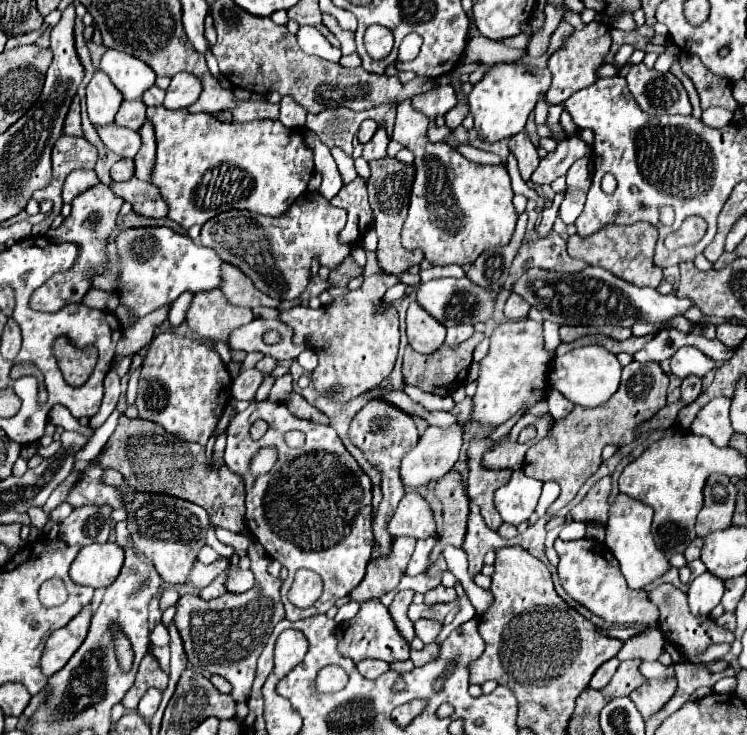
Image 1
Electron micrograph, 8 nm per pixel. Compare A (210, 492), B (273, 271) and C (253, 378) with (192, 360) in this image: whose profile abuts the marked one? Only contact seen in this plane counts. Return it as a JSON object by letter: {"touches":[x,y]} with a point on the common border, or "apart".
{"A":{"touches":[170,431]},"B":"apart","C":{"touches":[230,388]}}

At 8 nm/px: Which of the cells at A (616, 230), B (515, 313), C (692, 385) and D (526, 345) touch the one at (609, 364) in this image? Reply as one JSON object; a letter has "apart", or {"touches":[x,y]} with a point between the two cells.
{"A":"apart","B":"apart","C":"apart","D":{"touches":[549,373]}}

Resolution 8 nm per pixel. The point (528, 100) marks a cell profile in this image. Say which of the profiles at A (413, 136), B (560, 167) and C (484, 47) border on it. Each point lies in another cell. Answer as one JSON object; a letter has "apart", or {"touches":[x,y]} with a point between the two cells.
{"A":"apart","B":"apart","C":{"touches":[503,61]}}

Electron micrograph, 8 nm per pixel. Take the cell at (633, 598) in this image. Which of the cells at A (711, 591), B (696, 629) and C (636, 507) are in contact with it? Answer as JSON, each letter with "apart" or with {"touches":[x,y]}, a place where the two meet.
{"A":"apart","B":{"touches":[655,605]},"C":{"touches":[621,568]}}

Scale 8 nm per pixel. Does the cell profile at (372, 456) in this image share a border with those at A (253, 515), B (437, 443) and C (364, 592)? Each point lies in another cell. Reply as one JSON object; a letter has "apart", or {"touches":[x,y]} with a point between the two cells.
{"A":{"touches":[373,532]},"B":{"touches":[401,460]},"C":{"touches":[391,550]}}

